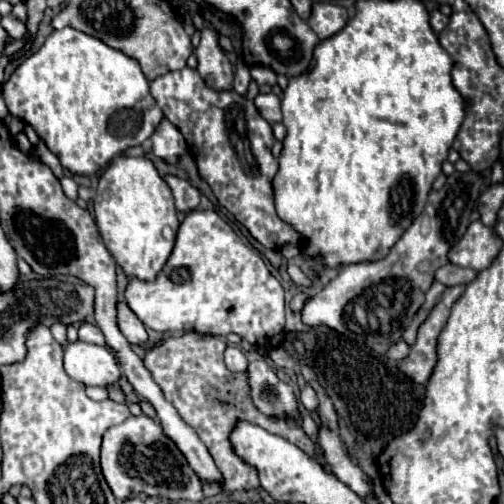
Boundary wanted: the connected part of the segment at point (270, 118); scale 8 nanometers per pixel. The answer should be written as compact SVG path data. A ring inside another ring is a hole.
M259 94L253 102L255 102L259 114L261 114L269 124L281 122L281 102L279 102L279 98L277 98L275 94Z

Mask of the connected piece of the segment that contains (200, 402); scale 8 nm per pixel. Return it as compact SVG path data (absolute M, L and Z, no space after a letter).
M189 332L183 336L171 336L171 338L165 338L165 340L153 344L143 358L145 368L151 372L153 380L159 384L165 398L179 410L181 418L199 434L199 438L207 446L209 454L213 456L217 468L221 470L221 476L223 476L221 482L201 482L205 496L215 496L221 490L259 488L257 470L253 470L253 466L249 466L235 454L233 444L229 440L237 422L257 424L257 426L265 428L269 434L277 434L277 436L293 442L297 448L305 450L305 454L309 454L311 458L315 456L313 442L307 438L307 434L301 430L301 426L293 420L293 416L289 416L289 414L267 416L257 410L257 406L251 400L247 374L233 374L225 368L225 362L223 362L225 348L227 348L227 344L223 338Z

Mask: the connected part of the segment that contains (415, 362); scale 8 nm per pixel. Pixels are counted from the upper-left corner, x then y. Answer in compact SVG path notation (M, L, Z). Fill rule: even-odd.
M451 286L445 290L443 300L431 310L429 318L421 324L417 332L417 342L411 346L411 354L407 360L399 362L401 372L411 376L415 382L425 384L433 366L437 364L437 338L451 314L451 306L465 292L465 286Z

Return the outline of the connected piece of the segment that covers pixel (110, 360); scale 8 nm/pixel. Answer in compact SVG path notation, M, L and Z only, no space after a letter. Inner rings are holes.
M67 342L63 346L65 372L85 386L109 386L117 384L121 378L121 368L115 358L97 344L87 342Z

